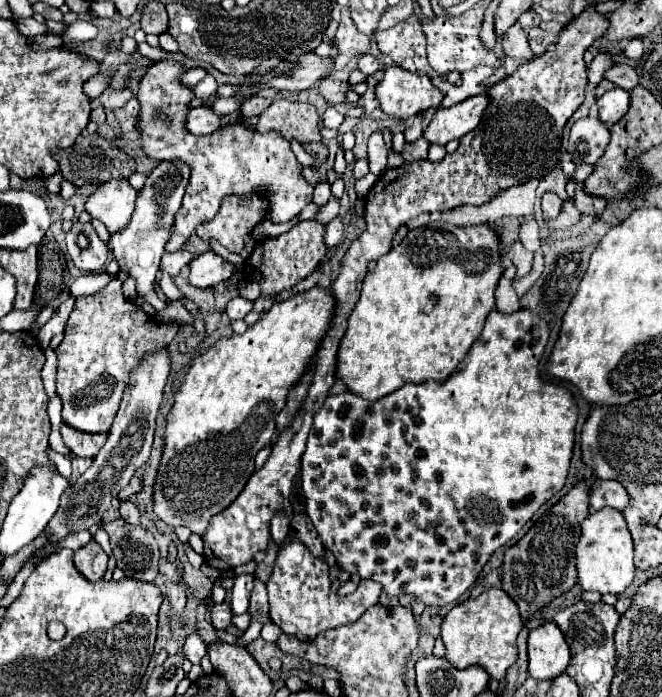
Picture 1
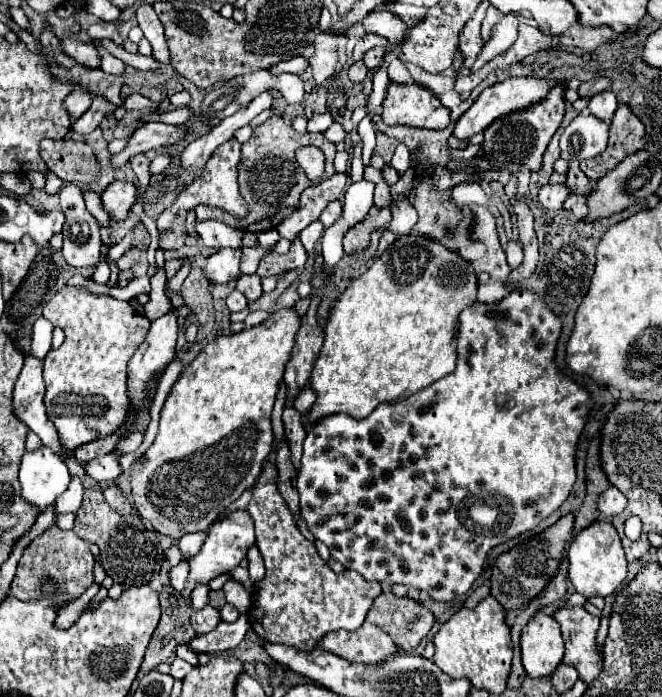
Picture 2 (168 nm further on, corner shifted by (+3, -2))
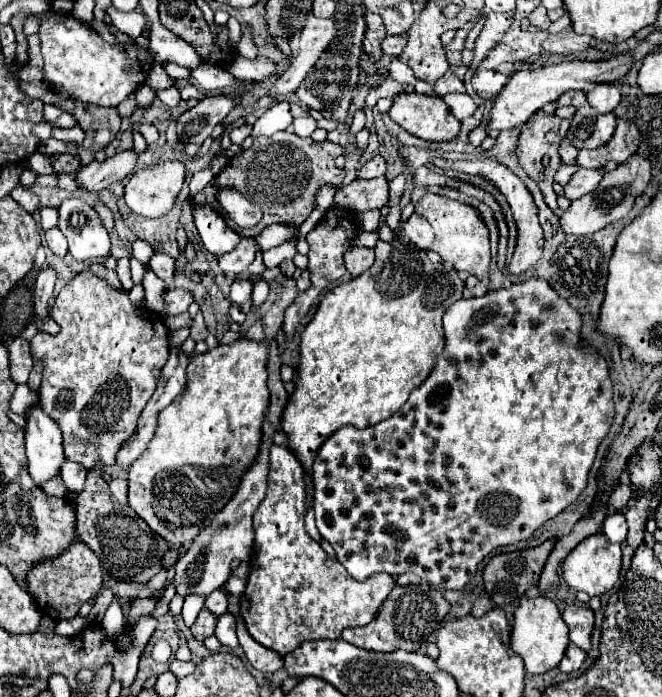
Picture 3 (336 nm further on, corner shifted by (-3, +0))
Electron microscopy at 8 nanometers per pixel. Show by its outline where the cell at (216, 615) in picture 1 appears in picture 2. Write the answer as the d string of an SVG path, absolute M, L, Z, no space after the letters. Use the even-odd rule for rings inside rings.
M206 606L202 610L194 610L190 616L190 626L196 634L206 634L214 630L220 624L220 612L212 606Z

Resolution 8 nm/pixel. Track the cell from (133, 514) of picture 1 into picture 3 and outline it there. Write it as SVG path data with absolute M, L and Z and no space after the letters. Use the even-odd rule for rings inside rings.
M122 478L110 480L110 490L112 490L114 498L116 498L122 506L128 504L128 484L126 484L126 480L122 480Z

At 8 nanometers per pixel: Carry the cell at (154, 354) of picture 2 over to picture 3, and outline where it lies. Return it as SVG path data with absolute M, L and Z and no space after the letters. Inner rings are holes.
M184 288L166 290L162 298L164 298L164 304L166 304L165 313L167 316L176 316L186 312L188 306L194 302L192 294L188 290L184 290Z

